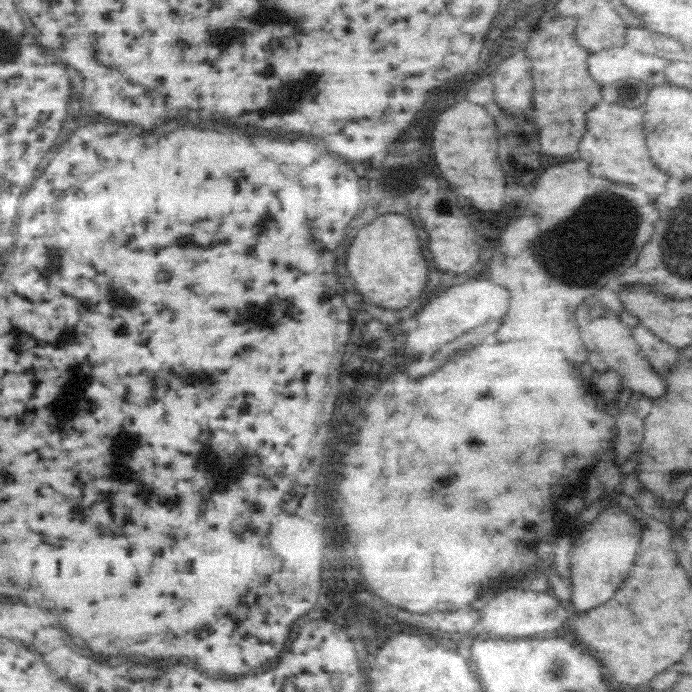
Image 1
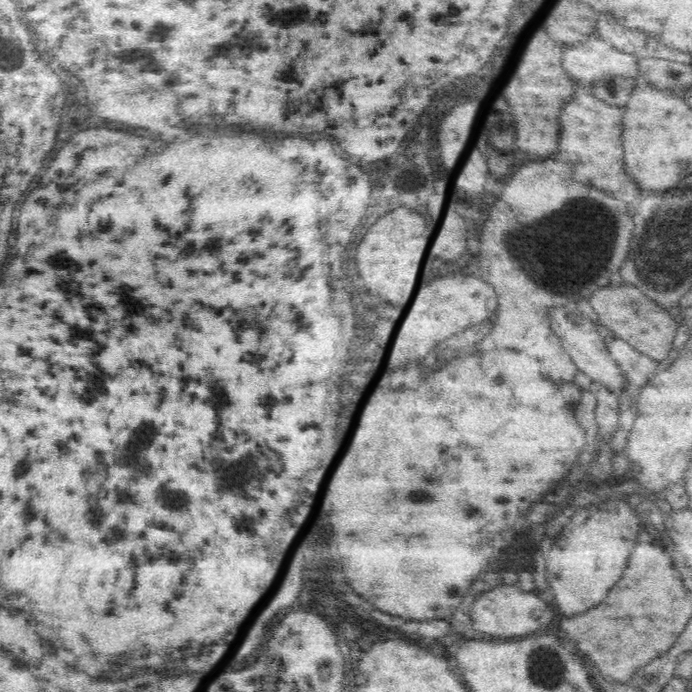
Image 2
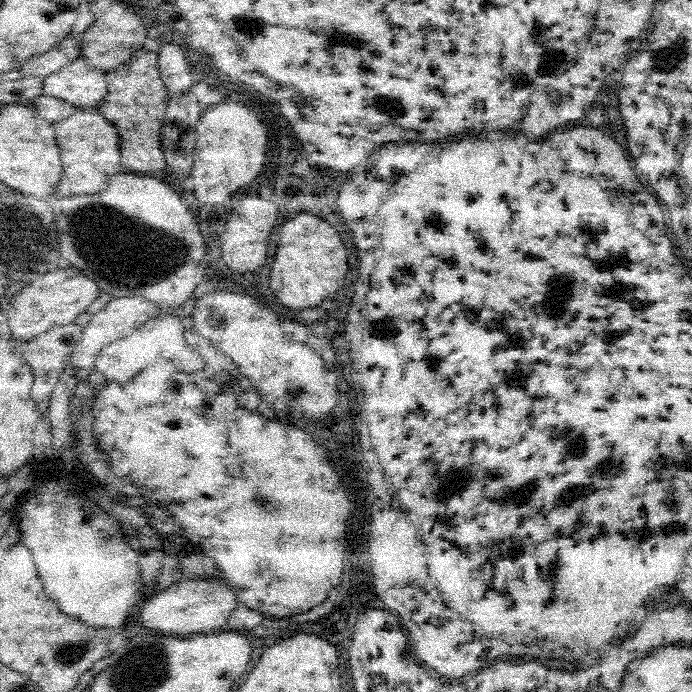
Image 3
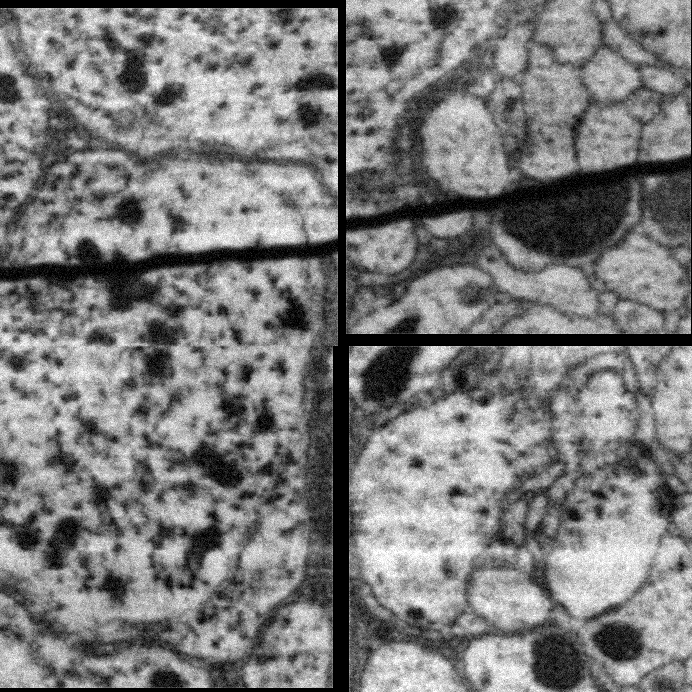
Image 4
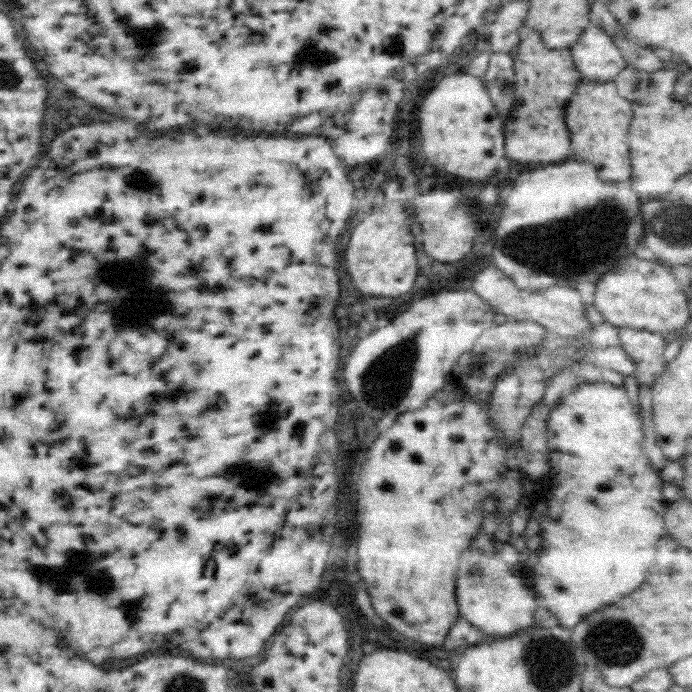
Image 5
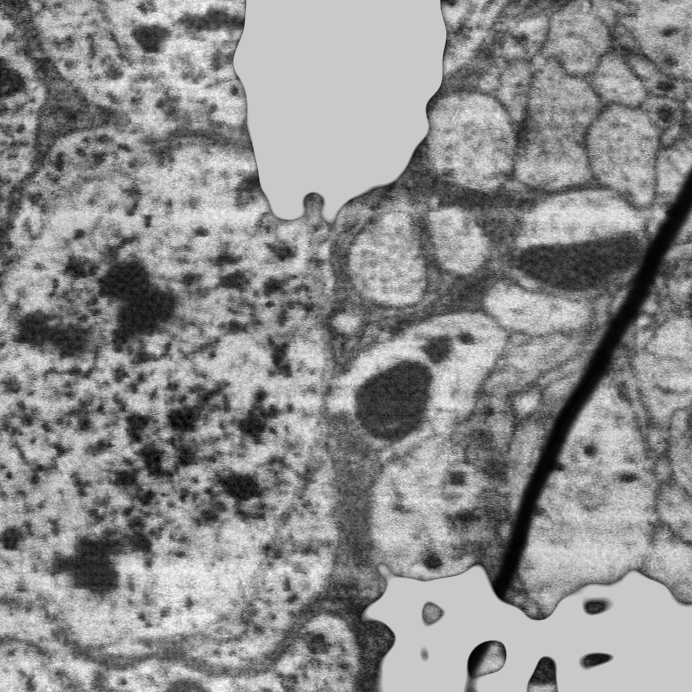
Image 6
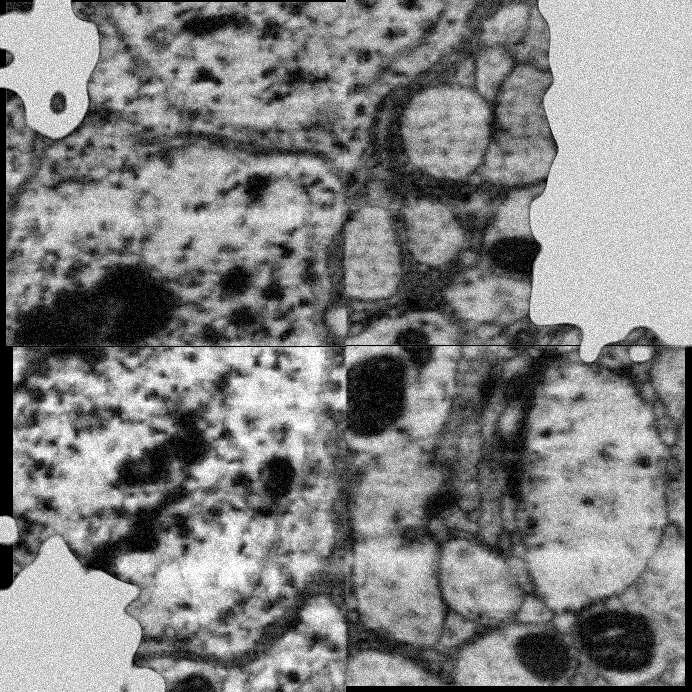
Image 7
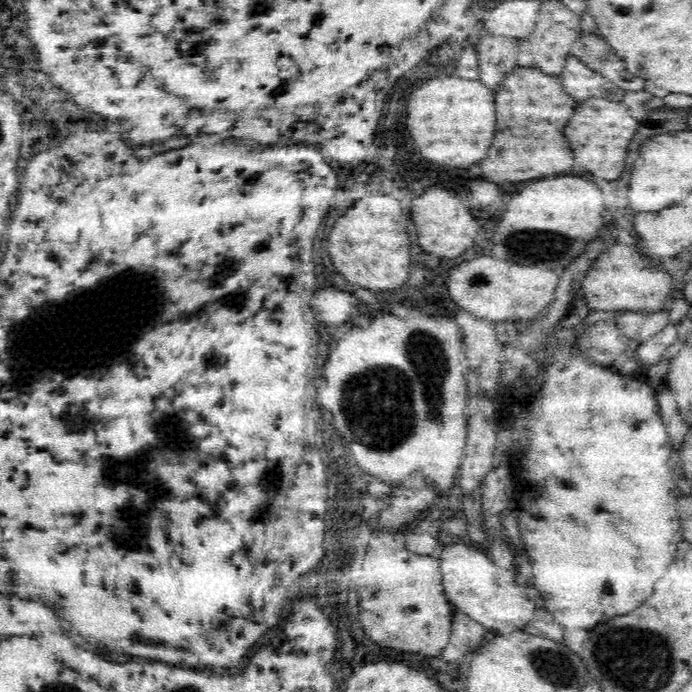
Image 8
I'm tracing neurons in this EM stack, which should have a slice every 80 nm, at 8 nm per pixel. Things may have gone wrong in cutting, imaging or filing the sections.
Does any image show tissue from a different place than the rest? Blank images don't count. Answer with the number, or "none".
none

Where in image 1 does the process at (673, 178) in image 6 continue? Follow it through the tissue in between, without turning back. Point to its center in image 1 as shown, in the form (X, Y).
(683, 135)

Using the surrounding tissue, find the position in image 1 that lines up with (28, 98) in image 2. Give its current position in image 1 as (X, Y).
(29, 94)

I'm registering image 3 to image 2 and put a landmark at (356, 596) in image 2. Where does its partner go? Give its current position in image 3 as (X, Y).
(332, 592)

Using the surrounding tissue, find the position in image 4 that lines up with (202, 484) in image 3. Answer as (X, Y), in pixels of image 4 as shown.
(490, 471)

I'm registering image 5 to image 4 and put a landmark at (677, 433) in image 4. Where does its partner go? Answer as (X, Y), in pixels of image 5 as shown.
(671, 448)

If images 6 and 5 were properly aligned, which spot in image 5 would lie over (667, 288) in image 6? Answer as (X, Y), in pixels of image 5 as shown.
(691, 298)

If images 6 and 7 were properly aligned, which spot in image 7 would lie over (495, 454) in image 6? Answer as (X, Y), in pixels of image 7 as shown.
(470, 439)

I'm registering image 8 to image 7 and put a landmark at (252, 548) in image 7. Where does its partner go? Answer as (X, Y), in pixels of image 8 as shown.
(244, 559)

